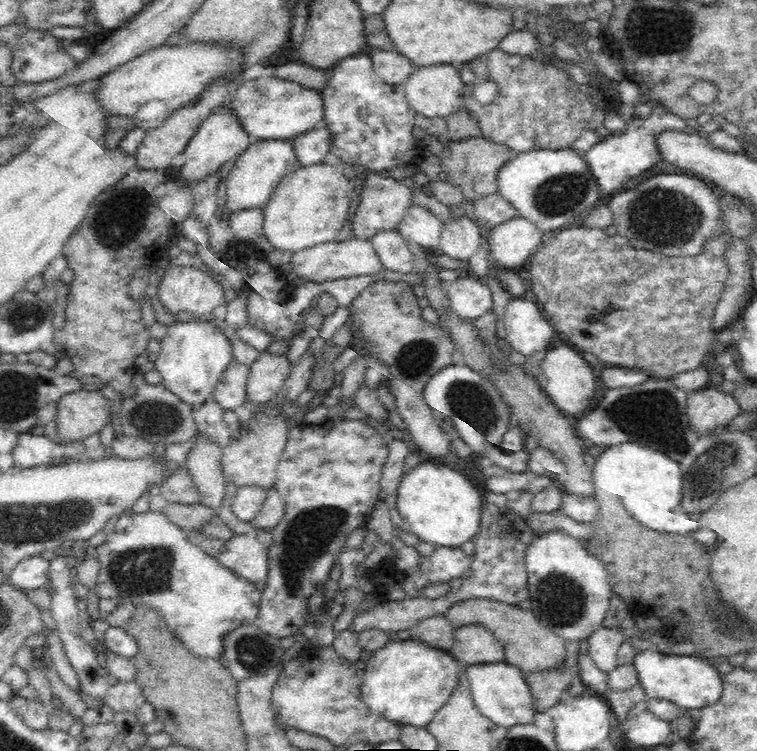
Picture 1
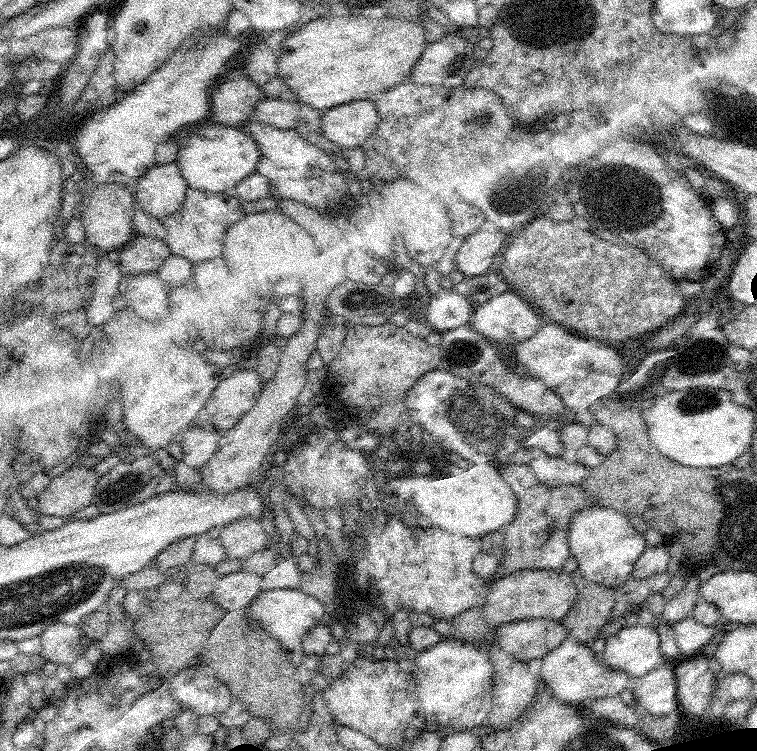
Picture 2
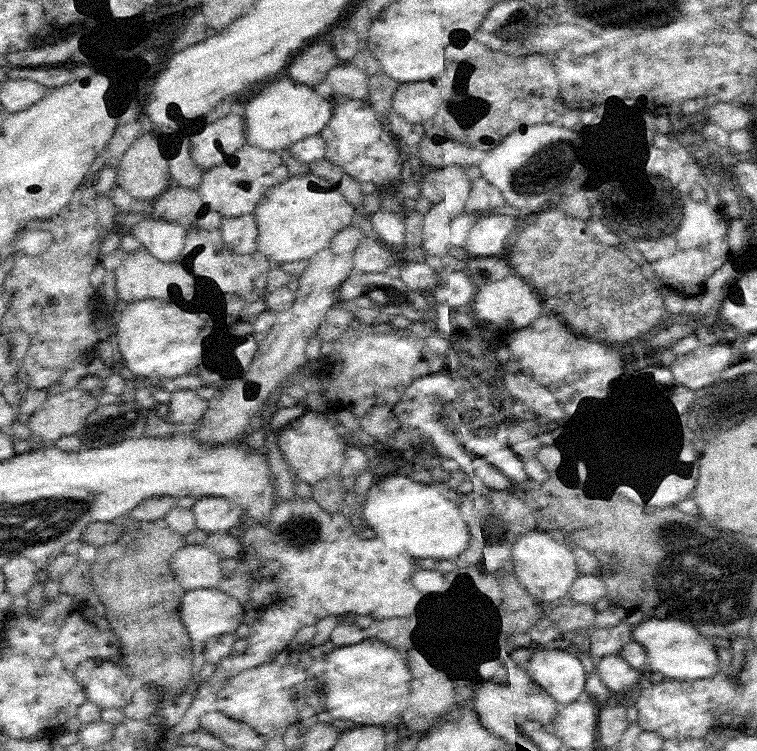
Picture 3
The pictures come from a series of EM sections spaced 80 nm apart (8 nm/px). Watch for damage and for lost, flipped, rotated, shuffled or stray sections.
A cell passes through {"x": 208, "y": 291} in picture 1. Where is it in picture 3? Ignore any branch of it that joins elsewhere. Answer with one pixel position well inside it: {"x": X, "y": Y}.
{"x": 139, "y": 277}

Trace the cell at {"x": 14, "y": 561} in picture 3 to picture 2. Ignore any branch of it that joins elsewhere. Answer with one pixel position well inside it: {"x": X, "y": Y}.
{"x": 61, "y": 646}

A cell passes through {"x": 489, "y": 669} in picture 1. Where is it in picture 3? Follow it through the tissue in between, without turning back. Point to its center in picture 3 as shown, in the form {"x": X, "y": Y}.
{"x": 502, "y": 711}

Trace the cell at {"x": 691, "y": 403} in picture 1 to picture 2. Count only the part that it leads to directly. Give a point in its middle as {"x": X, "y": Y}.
{"x": 752, "y": 327}

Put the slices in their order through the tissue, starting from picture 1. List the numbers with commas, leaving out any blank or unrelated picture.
1, 2, 3

